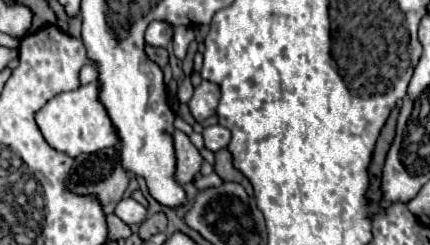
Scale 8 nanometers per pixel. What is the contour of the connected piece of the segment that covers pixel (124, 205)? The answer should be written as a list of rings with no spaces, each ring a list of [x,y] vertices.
[[[123,197],[115,207],[115,215],[121,221],[125,221],[127,225],[133,225],[133,223],[143,223],[143,219],[147,215],[147,209],[141,203],[137,203],[135,199]]]

